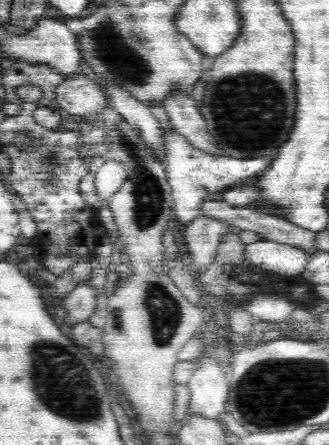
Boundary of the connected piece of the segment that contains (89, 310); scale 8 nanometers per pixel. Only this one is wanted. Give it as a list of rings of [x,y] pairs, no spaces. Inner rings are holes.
[[[89,281],[81,282],[73,292],[69,292],[64,298],[66,310],[63,313],[67,326],[90,321],[97,308],[97,296]]]

